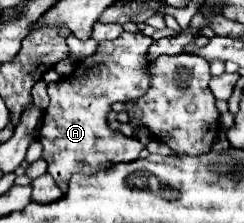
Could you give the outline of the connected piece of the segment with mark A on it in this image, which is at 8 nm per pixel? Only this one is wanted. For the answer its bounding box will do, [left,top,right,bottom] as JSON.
[39,32,153,192]

